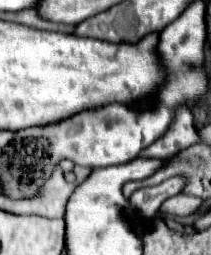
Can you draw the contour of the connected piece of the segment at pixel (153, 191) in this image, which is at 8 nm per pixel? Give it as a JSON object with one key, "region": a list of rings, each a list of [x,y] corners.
{"region":[[[172,177],[156,187],[140,188],[138,191],[134,191],[130,197],[130,205],[134,212],[140,213],[146,219],[152,219],[158,213],[162,201],[172,195],[178,195],[178,191],[184,187],[186,181],[182,181],[182,179],[184,177]]]}

